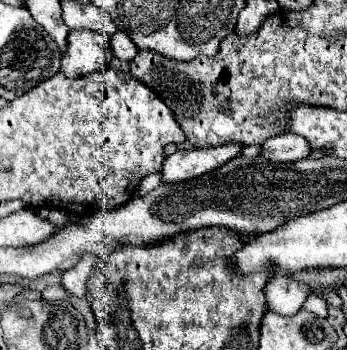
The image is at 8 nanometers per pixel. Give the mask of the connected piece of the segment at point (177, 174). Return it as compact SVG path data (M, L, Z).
M225 144L215 148L191 148L191 150L177 150L175 154L167 156L161 166L161 182L163 184L179 184L195 180L215 168L223 166L231 158L239 154L239 144Z

